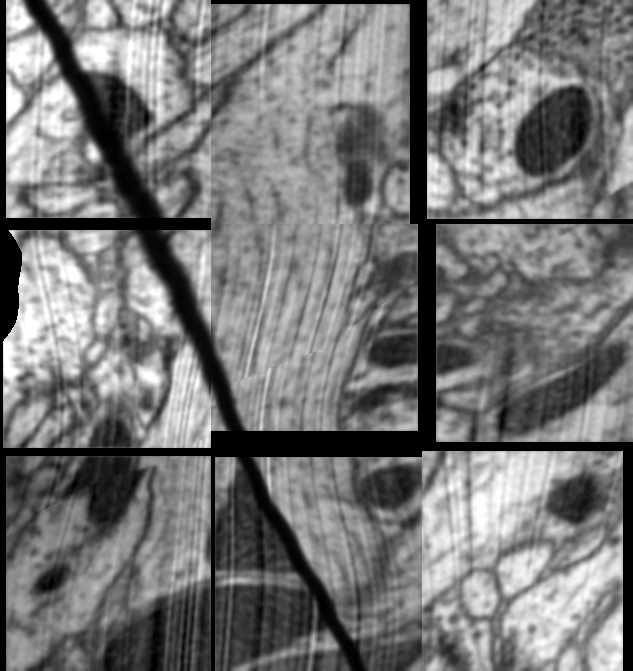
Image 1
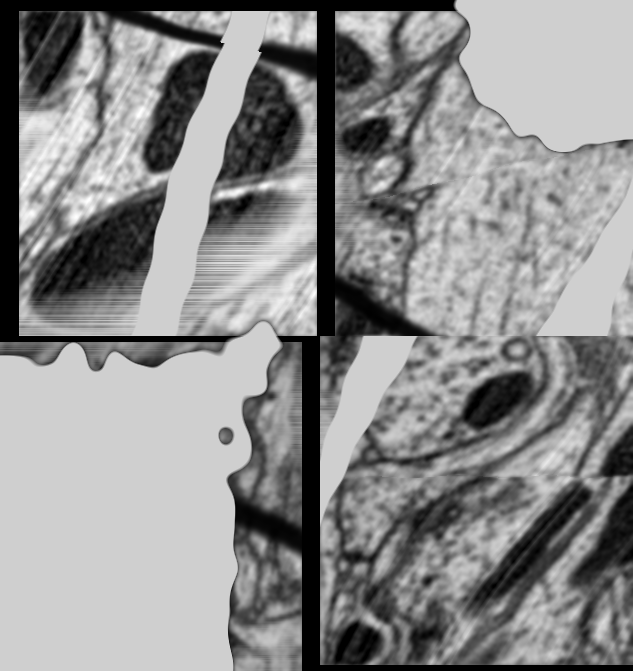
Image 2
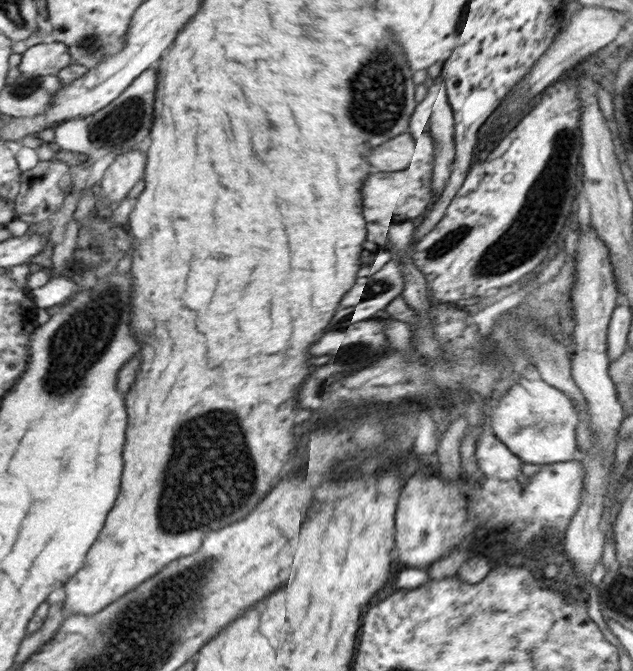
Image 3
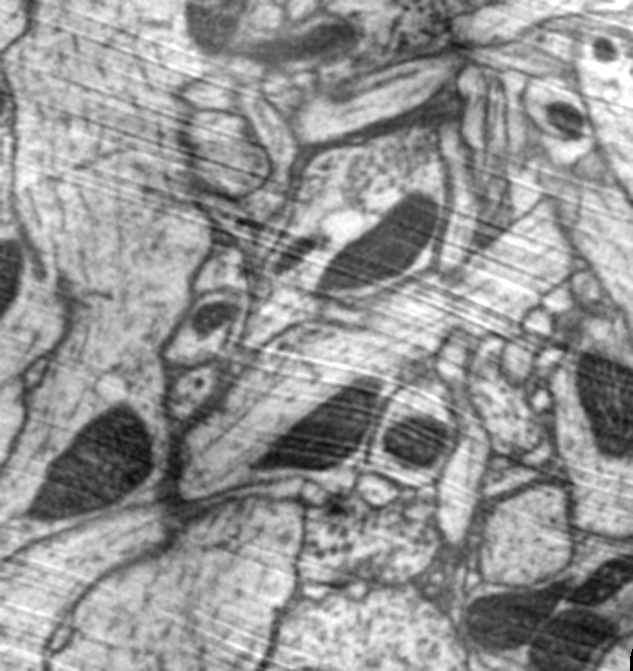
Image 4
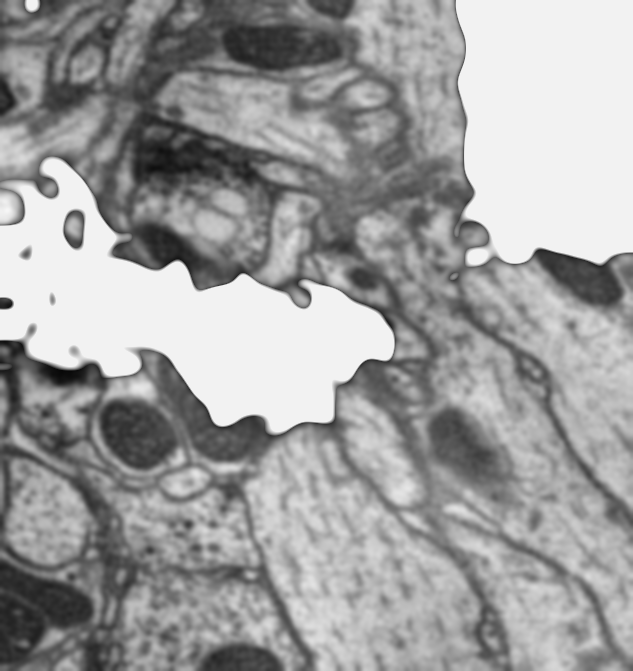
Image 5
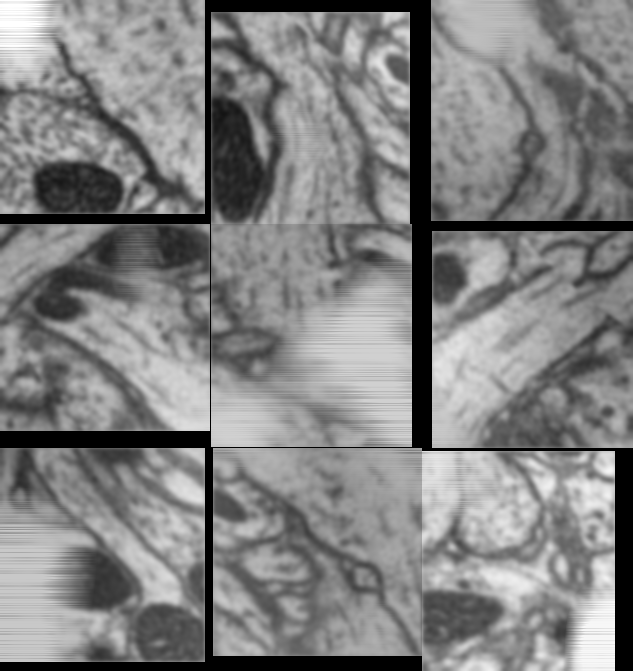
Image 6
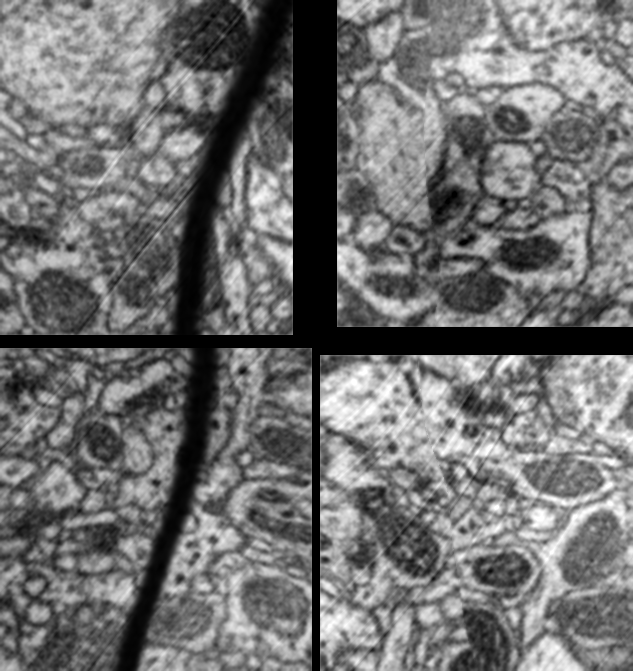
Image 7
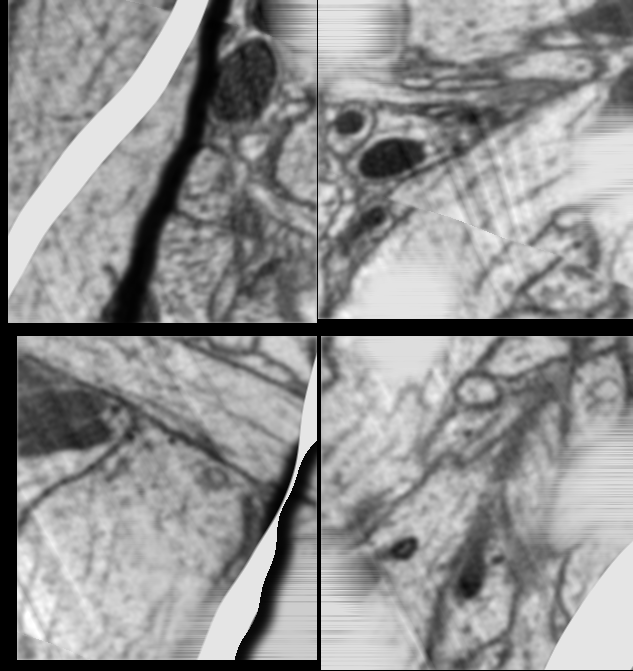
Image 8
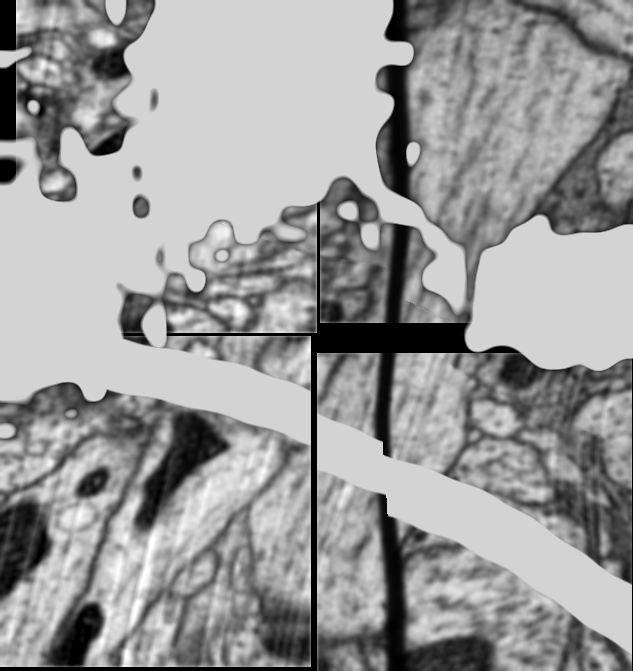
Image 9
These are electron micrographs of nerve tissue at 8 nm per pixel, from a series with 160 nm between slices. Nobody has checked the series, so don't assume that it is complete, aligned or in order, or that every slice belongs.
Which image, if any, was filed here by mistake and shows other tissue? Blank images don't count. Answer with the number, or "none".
7

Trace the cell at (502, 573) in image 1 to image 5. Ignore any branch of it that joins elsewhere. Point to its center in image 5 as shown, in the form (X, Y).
(133, 432)

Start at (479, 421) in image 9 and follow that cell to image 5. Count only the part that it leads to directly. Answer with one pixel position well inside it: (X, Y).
(181, 484)

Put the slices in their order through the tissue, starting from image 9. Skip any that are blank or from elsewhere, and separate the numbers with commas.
9, 8, 6, 5, 4, 3, 2, 1

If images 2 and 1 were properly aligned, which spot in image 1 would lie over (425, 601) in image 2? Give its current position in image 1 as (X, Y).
(490, 334)

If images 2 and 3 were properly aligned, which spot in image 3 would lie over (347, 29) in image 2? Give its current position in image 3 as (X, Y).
(107, 12)

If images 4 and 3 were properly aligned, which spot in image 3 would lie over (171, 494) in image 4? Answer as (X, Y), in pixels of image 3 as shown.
(272, 492)

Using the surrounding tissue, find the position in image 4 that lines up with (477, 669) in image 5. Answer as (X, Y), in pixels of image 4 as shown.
(84, 660)

